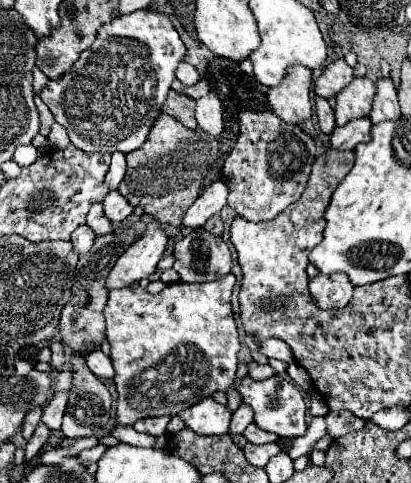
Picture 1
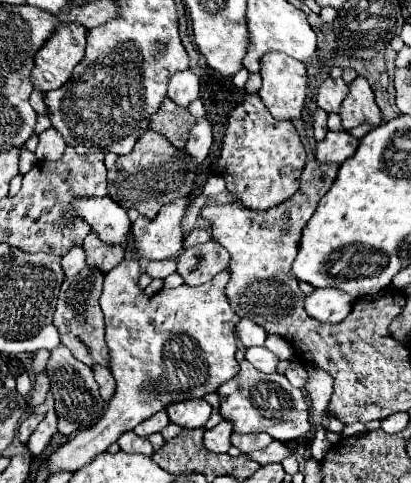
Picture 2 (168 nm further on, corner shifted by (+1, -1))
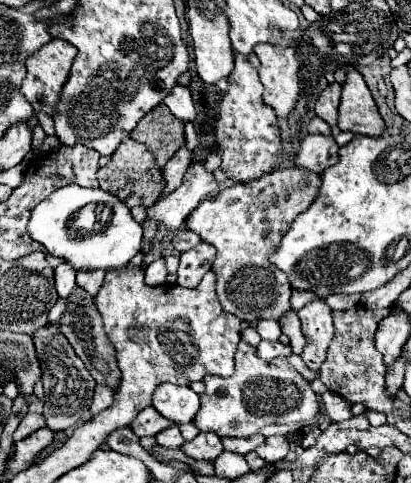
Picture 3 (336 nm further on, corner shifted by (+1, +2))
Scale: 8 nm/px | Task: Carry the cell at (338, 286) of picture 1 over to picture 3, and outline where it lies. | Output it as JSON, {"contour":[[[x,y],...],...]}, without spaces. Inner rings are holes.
{"contour":[[[313,300],[305,308],[301,308],[297,314],[301,320],[301,332],[307,340],[301,352],[301,358],[311,370],[319,372],[325,360],[327,348],[331,344],[331,338],[335,334],[331,308],[323,300]]]}

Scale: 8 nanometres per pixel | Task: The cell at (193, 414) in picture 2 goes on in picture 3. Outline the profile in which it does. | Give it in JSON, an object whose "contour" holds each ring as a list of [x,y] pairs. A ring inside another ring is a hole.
{"contour":[[[165,382],[163,386],[155,388],[151,406],[175,424],[185,424],[191,422],[199,410],[199,396],[189,386]]]}

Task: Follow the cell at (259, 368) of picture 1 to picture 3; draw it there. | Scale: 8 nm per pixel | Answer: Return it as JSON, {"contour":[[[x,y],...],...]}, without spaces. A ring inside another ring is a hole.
{"contour":[[[261,340],[259,346],[257,346],[257,354],[259,358],[263,360],[273,360],[277,356],[289,356],[291,354],[291,346],[289,344],[283,344],[279,340],[275,342],[269,342],[269,340]]]}

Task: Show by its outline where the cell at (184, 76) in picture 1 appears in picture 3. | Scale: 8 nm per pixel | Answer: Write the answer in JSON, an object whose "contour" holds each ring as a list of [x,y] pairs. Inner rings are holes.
{"contour":[[[175,86],[167,96],[165,96],[165,106],[171,110],[171,114],[175,114],[175,118],[183,120],[183,122],[191,122],[195,118],[195,104],[191,98],[189,88],[185,86]]]}

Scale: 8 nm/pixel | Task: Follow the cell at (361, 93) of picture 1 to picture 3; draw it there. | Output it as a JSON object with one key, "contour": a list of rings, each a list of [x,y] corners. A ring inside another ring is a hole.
{"contour":[[[349,68],[347,80],[343,82],[341,106],[339,106],[339,128],[343,132],[363,134],[379,138],[385,134],[385,122],[379,116],[377,104],[363,80],[363,76]]]}

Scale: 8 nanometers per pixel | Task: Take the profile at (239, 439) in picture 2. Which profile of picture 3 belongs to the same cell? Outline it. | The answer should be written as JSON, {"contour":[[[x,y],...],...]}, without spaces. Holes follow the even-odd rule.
{"contour":[[[249,436],[249,438],[221,438],[223,448],[235,454],[247,454],[265,442],[265,436]]]}

